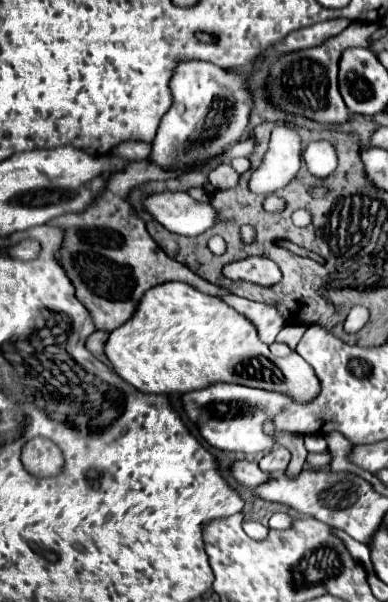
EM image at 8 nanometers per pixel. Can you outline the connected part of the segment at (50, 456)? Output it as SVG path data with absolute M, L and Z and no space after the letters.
M35 437L23 445L21 453L23 467L35 477L53 477L63 471L63 455L61 449L55 447L53 441L45 437Z

